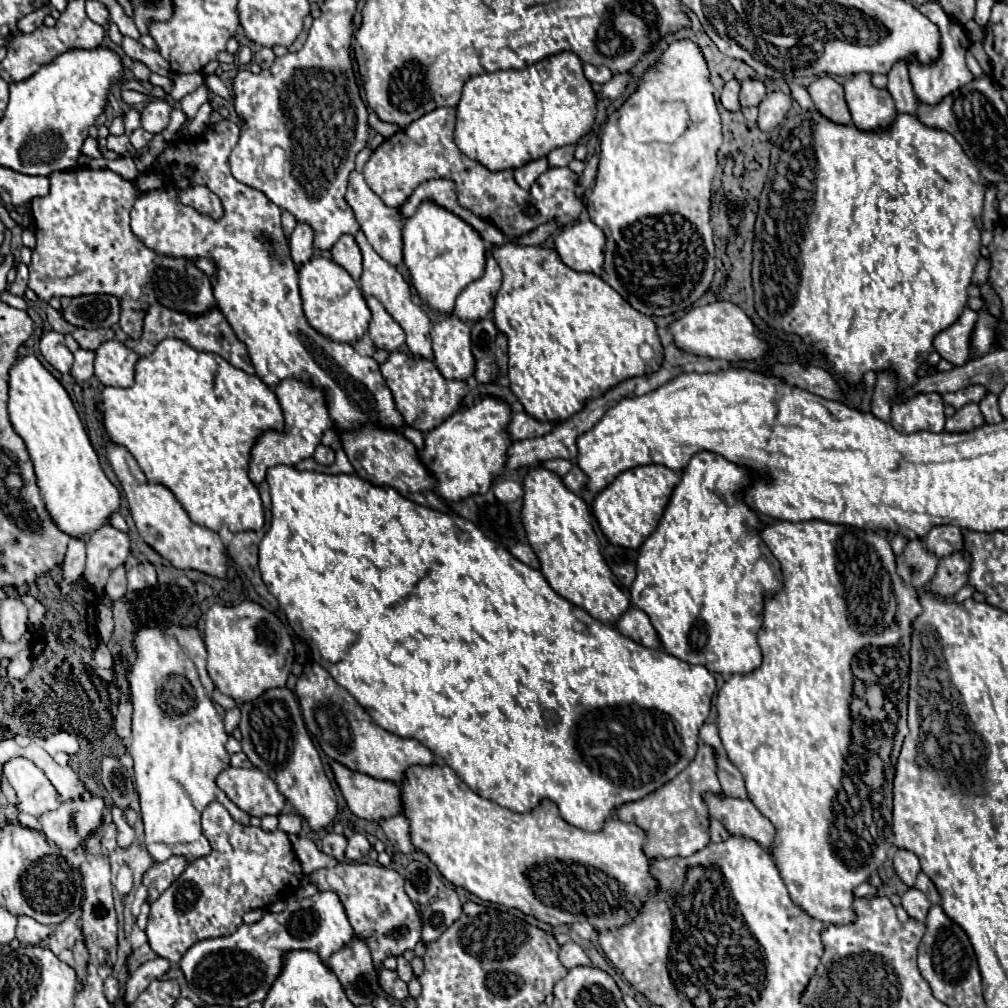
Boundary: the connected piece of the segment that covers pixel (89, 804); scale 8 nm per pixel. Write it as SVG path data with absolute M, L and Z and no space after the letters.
M98 797L62 802L60 808L38 816L40 830L58 848L74 850L100 826L104 808L104 800Z

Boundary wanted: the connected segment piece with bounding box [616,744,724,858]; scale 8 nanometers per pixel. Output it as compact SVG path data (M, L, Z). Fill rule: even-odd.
M708 744L698 746L696 758L684 768L670 784L658 788L650 796L624 804L616 810L618 820L632 822L646 832L646 856L650 858L674 858L674 856L692 856L694 852L710 844L710 812L704 800L704 794L722 796L722 786L716 774L716 750Z

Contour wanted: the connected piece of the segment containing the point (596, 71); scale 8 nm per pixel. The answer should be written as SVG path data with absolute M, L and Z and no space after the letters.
M584 64L584 74L590 82L598 82L598 84L606 84L612 78L612 72L608 68L592 66L592 64Z

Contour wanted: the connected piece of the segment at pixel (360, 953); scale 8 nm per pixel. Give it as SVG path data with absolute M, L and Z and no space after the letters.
M352 936L352 940L342 950L330 956L328 964L354 1006L372 1004L372 1000L382 992L378 970L364 938Z

